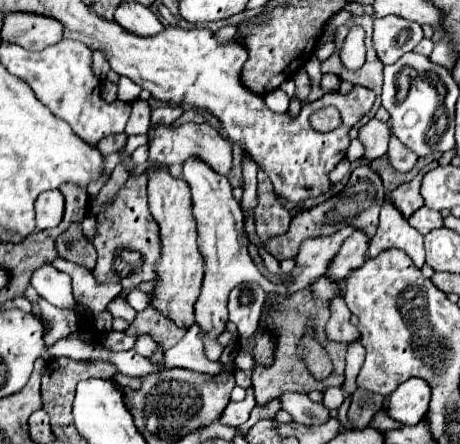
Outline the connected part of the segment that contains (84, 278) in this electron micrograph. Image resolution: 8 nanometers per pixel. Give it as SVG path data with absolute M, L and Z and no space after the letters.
M55 258L51 262L53 268L67 272L73 280L73 296L75 302L89 308L93 314L99 314L107 308L107 304L123 290L119 282L99 284L91 272L87 272L83 266L77 266L73 262L67 262L63 258Z

